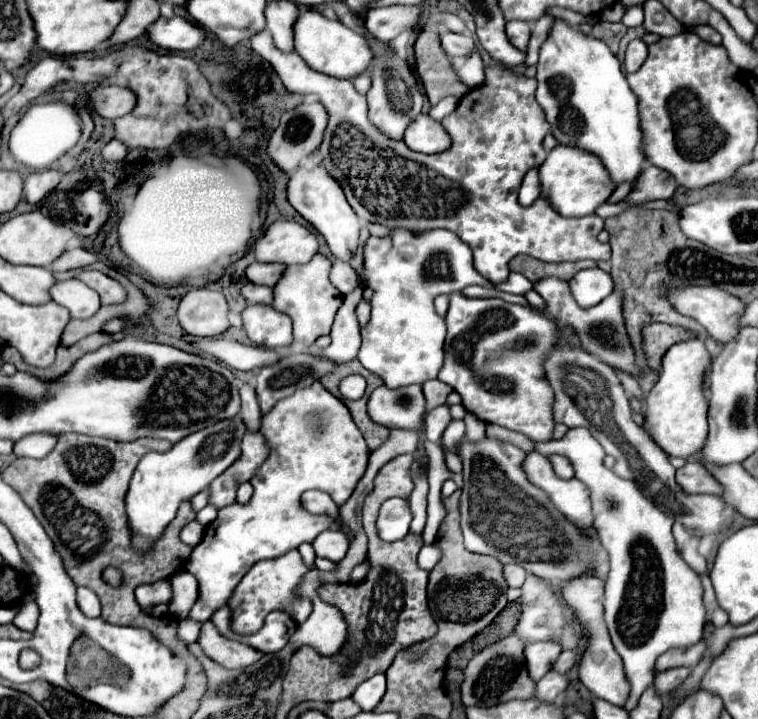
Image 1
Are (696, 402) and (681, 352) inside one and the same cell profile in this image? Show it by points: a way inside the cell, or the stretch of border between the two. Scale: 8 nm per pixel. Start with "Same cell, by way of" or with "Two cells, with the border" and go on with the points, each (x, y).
Same cell, by way of (680, 381)

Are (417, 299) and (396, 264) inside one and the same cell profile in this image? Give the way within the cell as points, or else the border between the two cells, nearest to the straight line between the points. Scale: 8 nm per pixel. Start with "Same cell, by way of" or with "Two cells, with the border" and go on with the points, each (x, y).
Same cell, by way of (414, 278)

